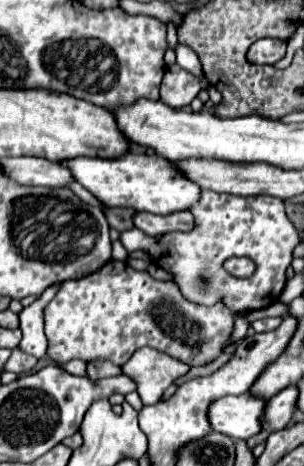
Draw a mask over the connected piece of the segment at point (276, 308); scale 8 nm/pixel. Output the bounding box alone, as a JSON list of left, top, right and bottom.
[248,301,288,323]

